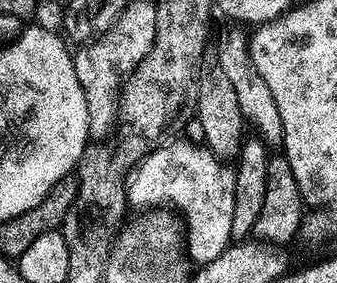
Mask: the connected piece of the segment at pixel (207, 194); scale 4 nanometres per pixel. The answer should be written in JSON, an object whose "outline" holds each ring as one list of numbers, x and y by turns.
{"outline":[[179,137,174,141,167,140,149,153,145,159,135,168,129,178,126,195,131,206,140,207,143,203,150,201,160,201,164,197,176,199,182,207,186,207,188,215,191,217,192,229,192,249,198,258,216,259,223,253,227,245,231,244,230,232,232,231,232,203,236,195,235,170,230,169,225,160,219,159,201,144,189,141,185,137]]}

